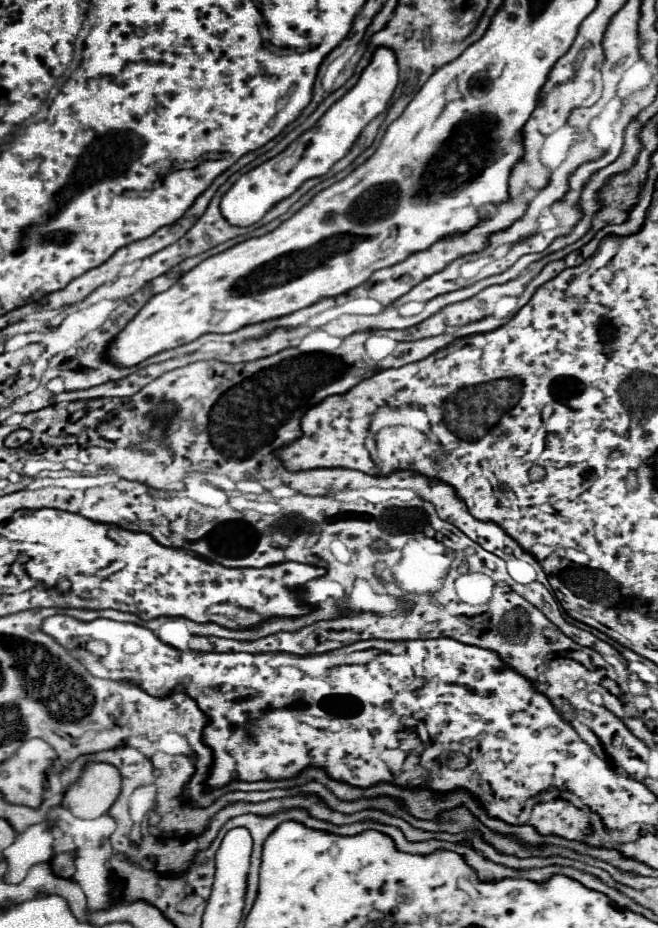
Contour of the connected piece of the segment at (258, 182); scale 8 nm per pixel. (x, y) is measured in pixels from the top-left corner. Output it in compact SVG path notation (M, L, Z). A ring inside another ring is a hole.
M376 48L370 64L362 70L354 88L350 88L338 102L334 102L324 116L314 124L314 128L306 130L300 138L296 138L284 152L270 158L268 162L256 166L254 170L242 174L234 186L222 196L220 212L234 226L252 226L256 224L276 202L288 198L296 188L316 176L324 176L334 162L344 158L358 134L364 126L382 114L392 98L392 92L398 84L398 62L396 54L390 48Z

